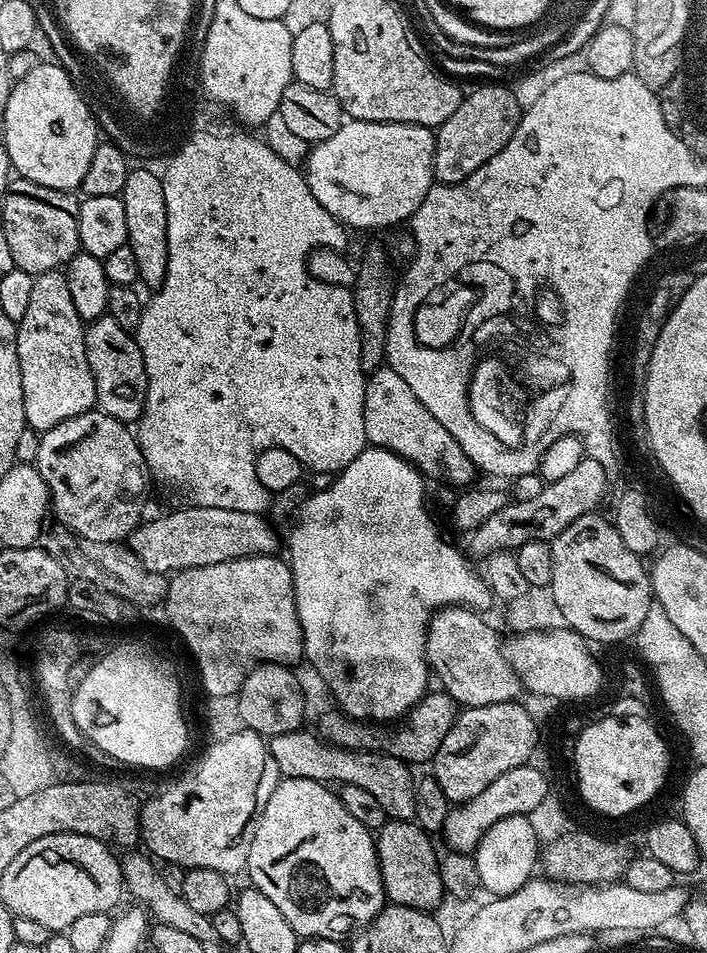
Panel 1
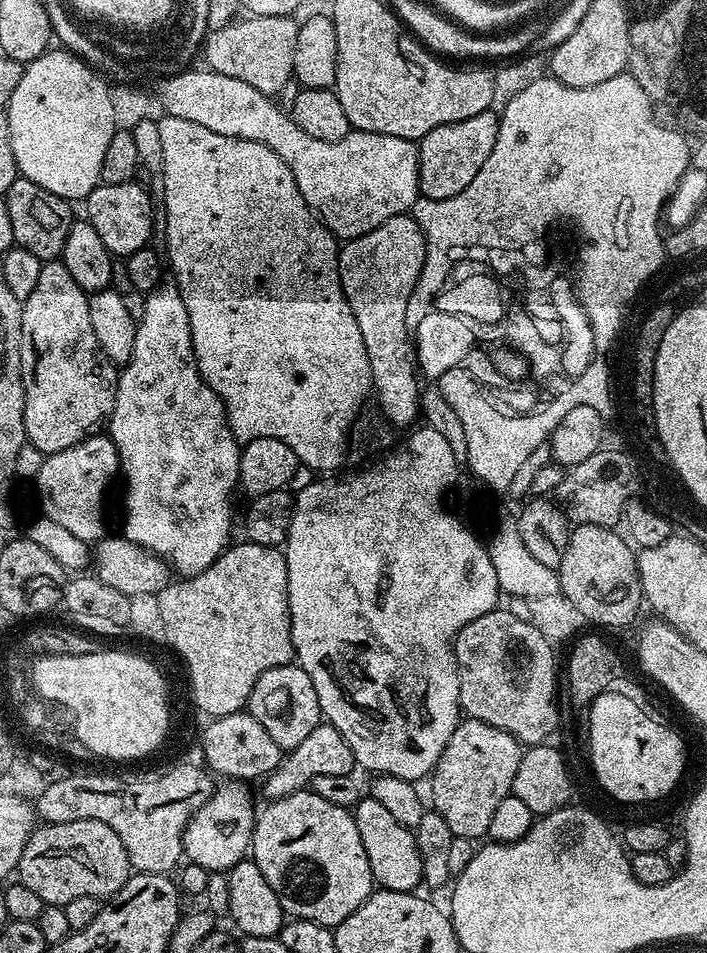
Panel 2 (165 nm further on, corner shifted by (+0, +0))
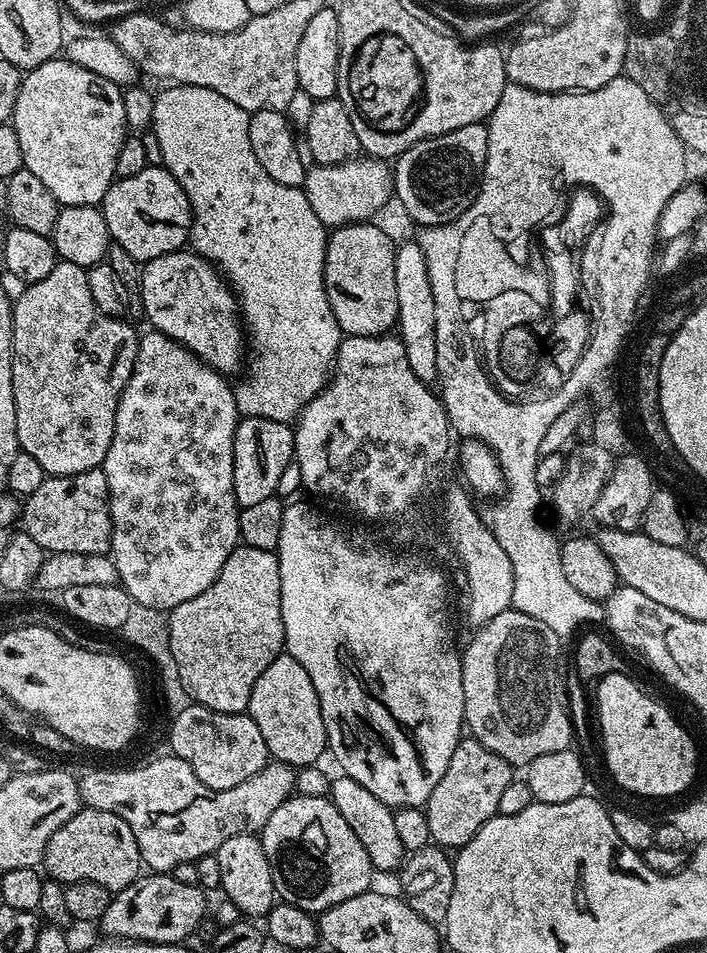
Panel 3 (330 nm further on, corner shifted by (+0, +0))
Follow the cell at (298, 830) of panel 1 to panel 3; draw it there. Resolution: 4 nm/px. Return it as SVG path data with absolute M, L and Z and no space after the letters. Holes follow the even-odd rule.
M293 794L270 814L270 822L266 822L259 837L270 862L277 897L283 903L319 914L373 887L370 854L366 854L362 842L346 826L346 818L338 814L328 796L306 798Z

